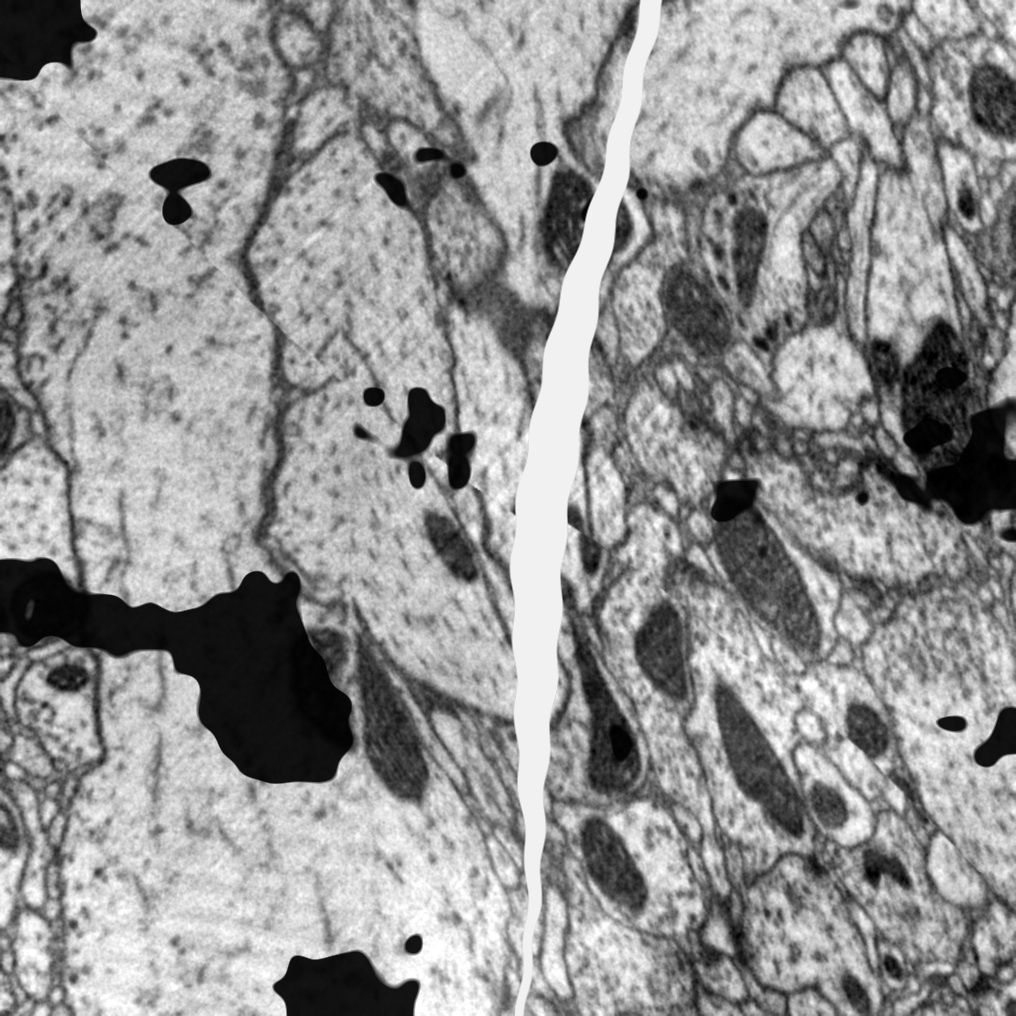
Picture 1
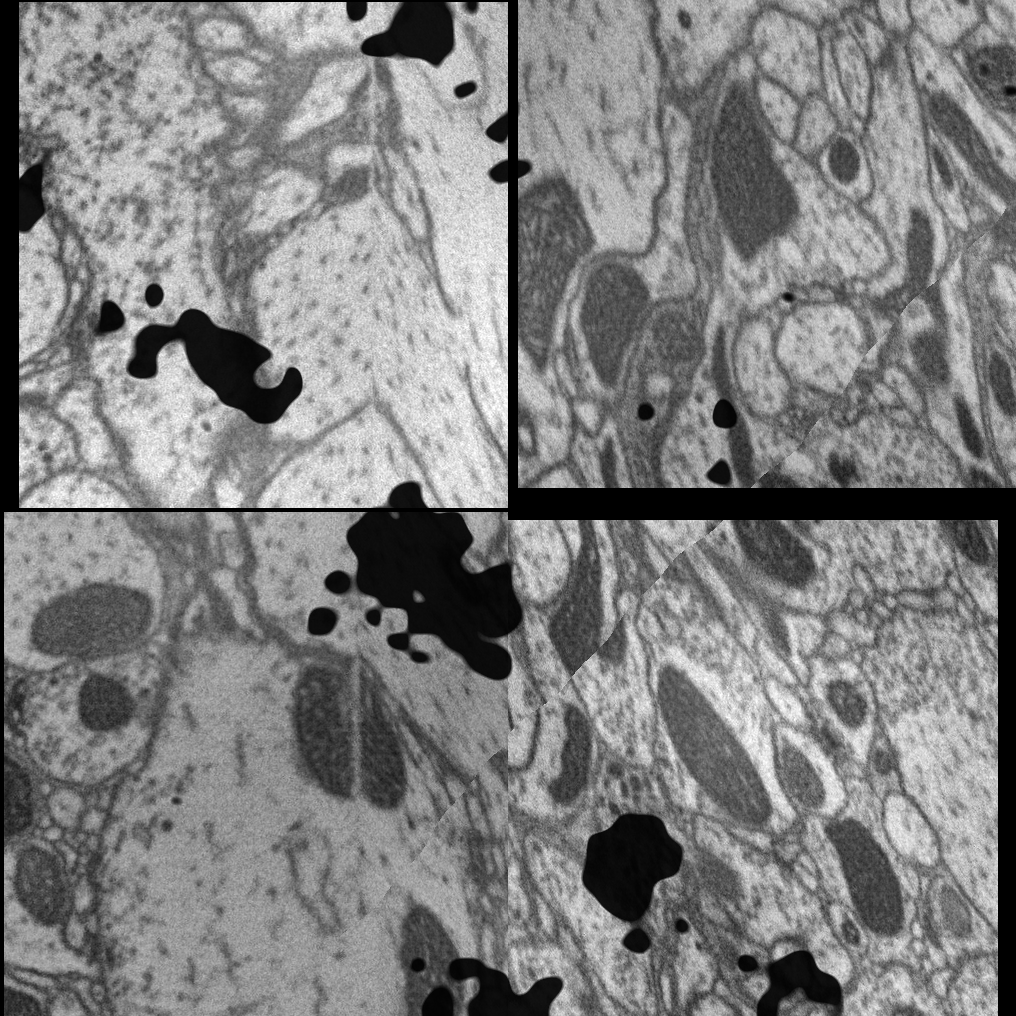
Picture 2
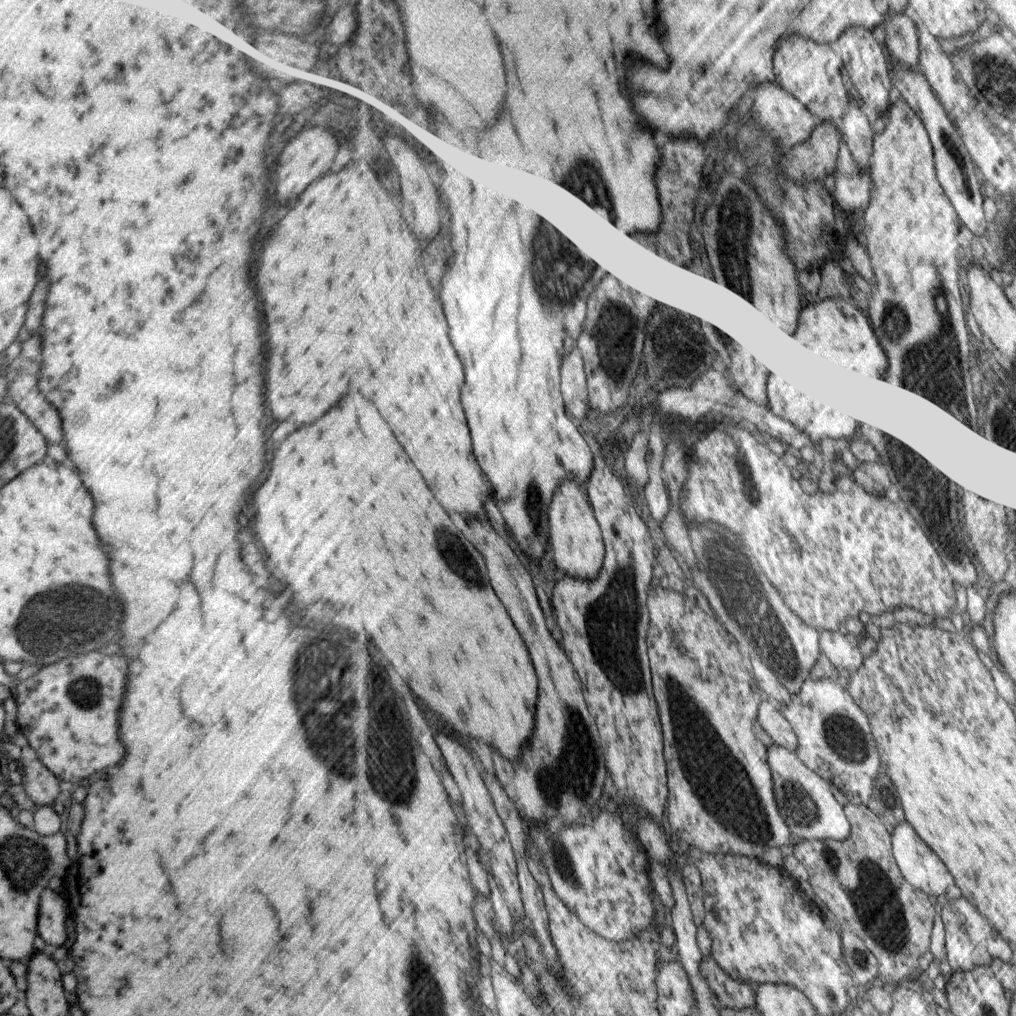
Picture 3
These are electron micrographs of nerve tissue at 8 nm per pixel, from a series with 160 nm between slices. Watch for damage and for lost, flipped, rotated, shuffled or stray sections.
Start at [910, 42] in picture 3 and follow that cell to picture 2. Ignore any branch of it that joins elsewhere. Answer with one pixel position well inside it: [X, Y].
[892, 5]

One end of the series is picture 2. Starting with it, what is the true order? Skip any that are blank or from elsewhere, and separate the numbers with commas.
2, 3, 1

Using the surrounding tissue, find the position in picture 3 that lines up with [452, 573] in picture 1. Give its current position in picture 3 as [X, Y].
[463, 577]

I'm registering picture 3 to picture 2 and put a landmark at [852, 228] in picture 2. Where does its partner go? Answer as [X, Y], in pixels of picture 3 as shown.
[862, 223]

